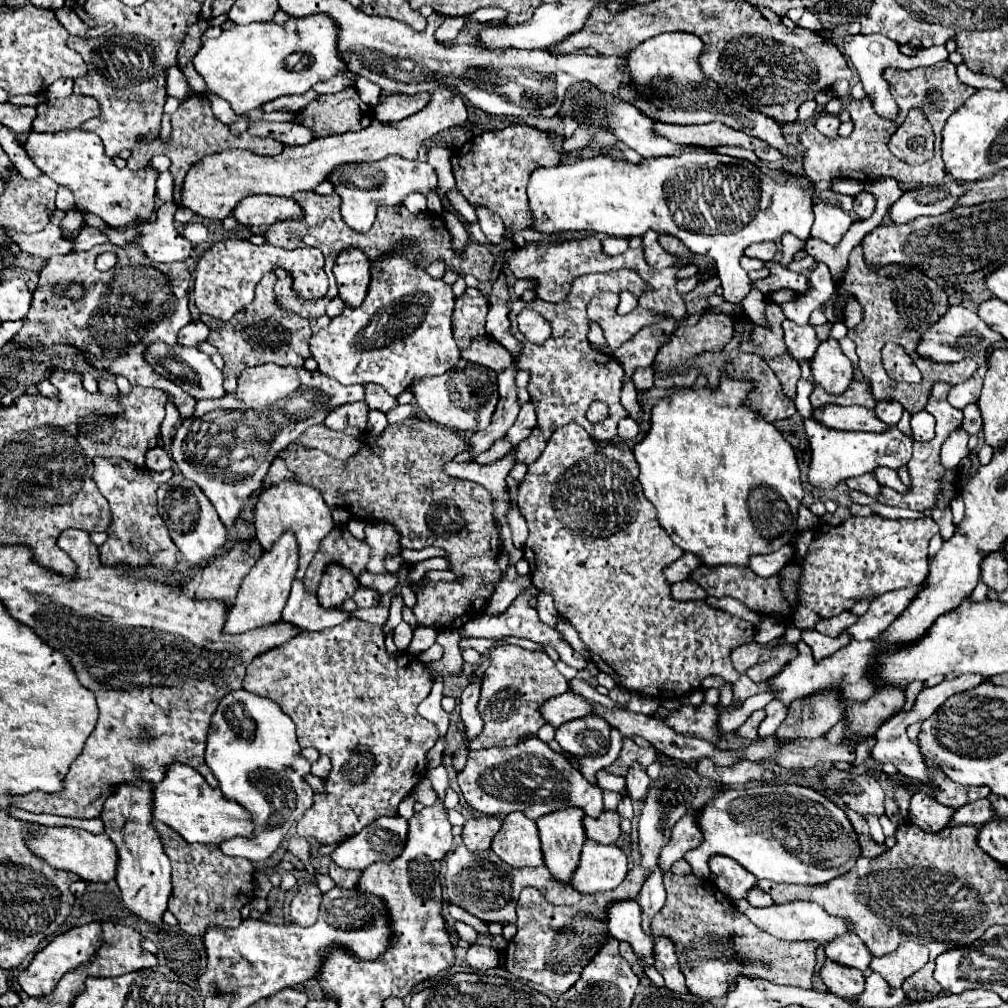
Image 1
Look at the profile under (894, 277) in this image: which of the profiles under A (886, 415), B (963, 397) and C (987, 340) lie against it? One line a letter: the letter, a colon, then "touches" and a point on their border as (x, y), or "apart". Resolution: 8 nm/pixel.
A: touches (893, 399)
B: touches (968, 377)
C: touches (933, 360)

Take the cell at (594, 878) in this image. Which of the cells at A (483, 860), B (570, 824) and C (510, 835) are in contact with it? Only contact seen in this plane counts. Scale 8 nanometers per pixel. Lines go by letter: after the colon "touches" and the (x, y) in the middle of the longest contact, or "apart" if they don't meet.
A: touches (575, 889)
B: touches (578, 863)
C: apart

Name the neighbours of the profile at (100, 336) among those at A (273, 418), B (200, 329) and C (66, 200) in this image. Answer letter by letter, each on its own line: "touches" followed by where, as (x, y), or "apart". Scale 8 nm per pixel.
A: touches (190, 413)
B: touches (180, 329)
C: apart

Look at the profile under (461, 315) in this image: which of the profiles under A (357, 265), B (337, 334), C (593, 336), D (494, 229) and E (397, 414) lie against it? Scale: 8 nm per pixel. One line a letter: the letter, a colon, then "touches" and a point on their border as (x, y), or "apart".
A: apart
B: touches (451, 326)
C: apart
D: apart
E: apart

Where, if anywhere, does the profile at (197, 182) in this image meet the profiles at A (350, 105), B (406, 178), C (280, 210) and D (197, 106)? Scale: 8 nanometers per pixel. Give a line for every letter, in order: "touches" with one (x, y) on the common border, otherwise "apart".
A: touches (329, 135)
B: touches (370, 161)
C: touches (260, 194)
D: touches (222, 151)

